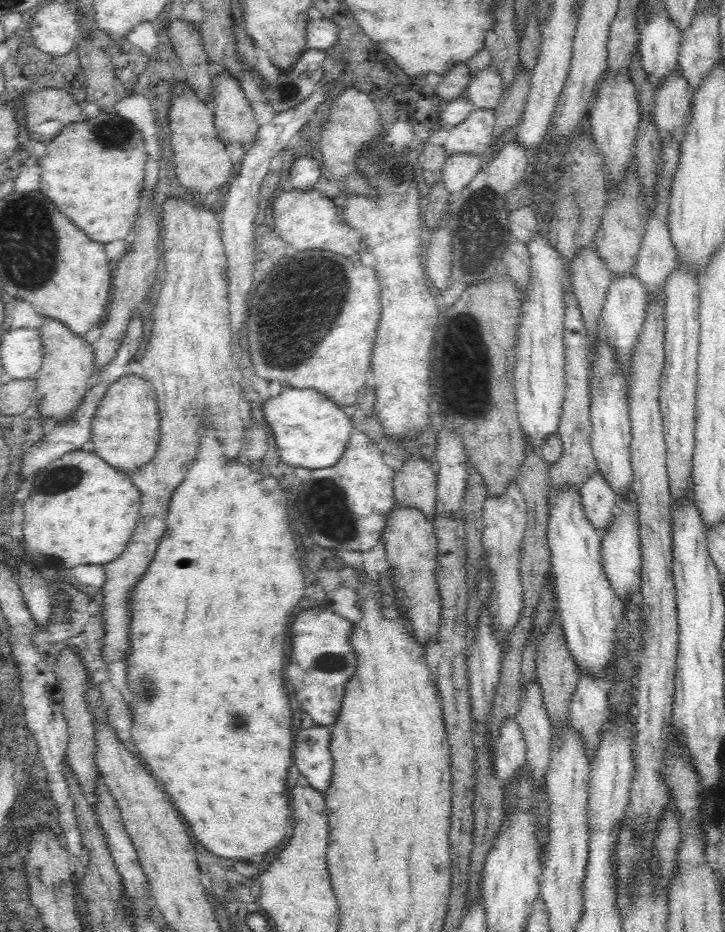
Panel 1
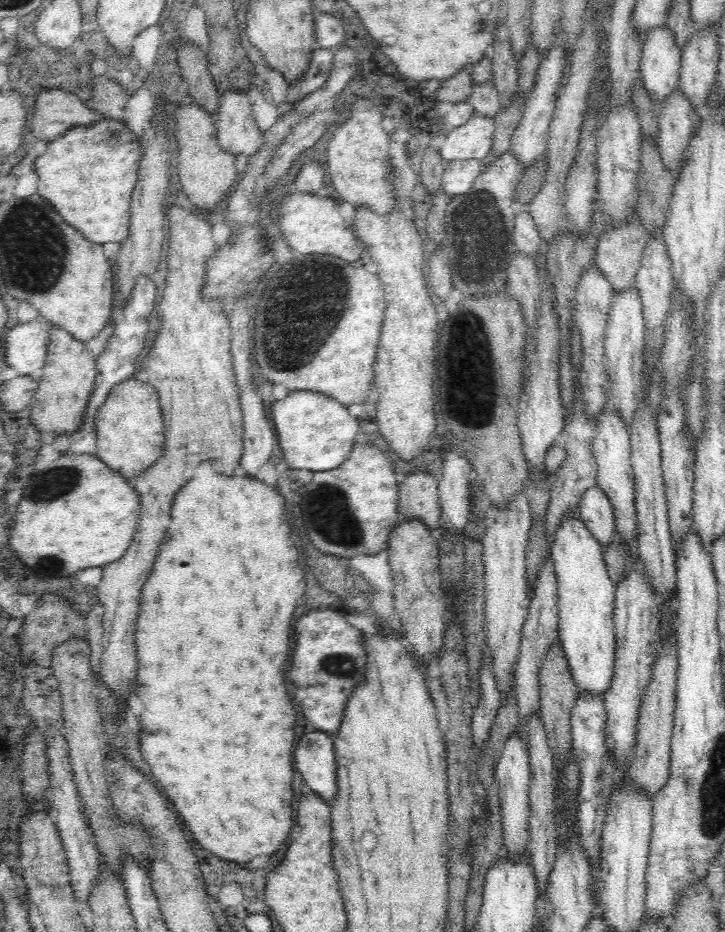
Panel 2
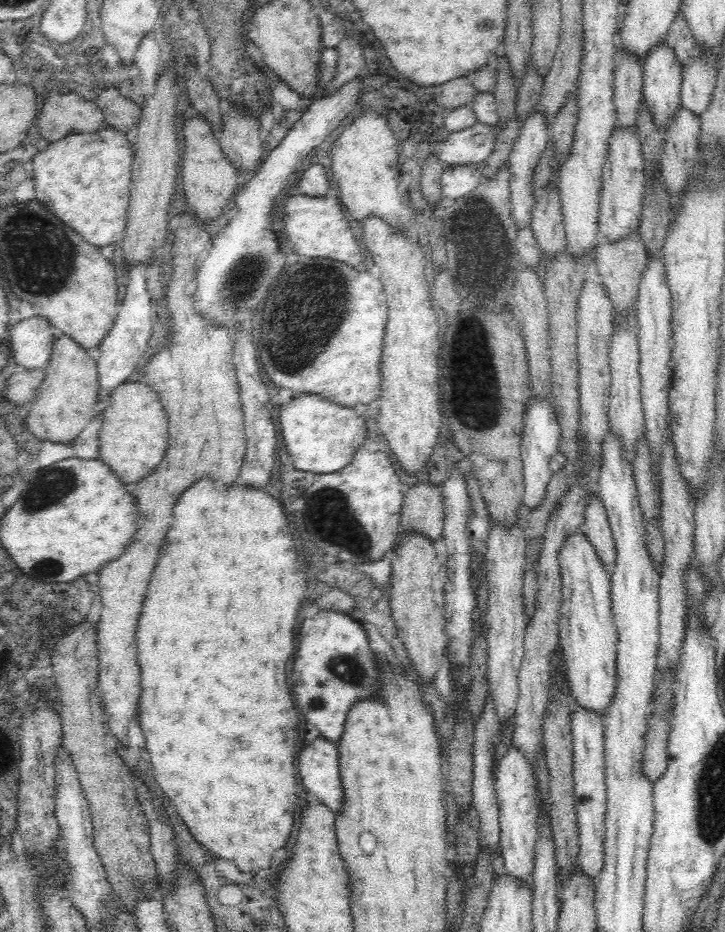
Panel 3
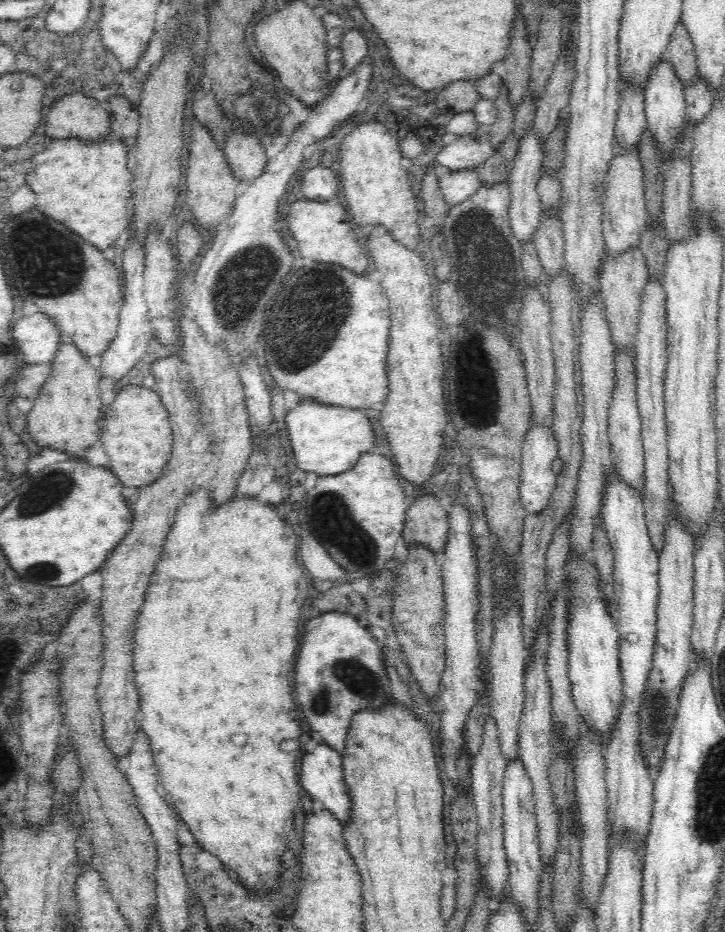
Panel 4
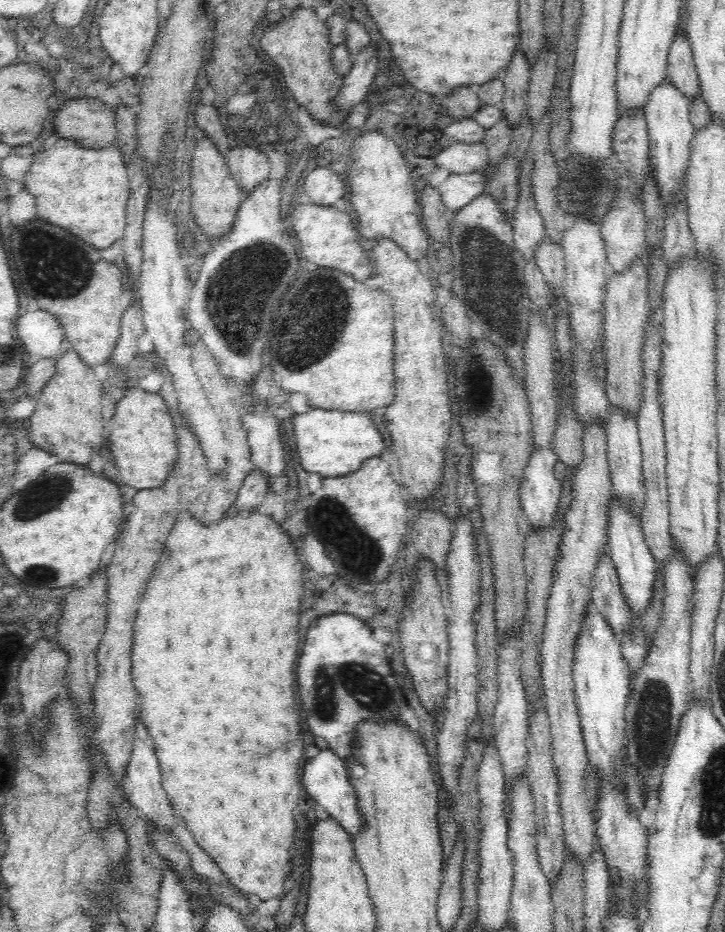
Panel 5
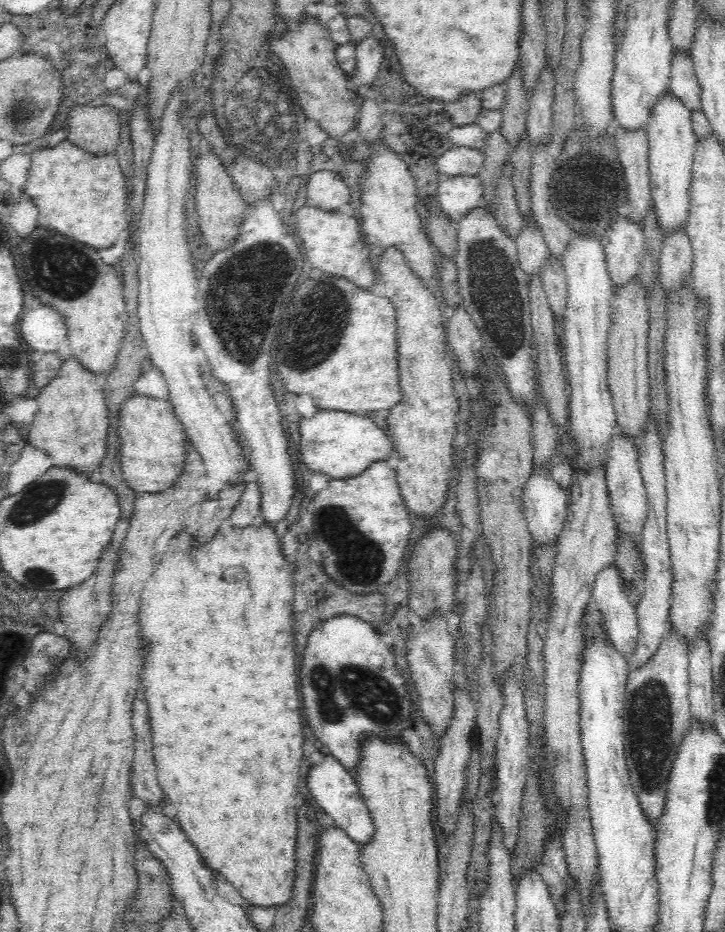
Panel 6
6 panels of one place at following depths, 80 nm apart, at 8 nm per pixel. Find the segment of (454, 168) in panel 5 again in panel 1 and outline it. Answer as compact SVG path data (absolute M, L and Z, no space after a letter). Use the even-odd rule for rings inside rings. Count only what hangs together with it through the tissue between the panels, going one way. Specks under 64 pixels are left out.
M475 108L467 118L454 128L447 128L448 135L442 144L446 154L471 152L482 154L484 146L492 139L496 126L494 108Z

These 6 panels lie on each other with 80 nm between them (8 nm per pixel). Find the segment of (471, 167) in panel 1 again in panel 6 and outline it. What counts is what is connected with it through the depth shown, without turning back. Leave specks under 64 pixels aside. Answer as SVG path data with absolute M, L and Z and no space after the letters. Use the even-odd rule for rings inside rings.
M478 175L454 176L437 186L436 192L439 207L455 224L466 210L481 203L483 182Z

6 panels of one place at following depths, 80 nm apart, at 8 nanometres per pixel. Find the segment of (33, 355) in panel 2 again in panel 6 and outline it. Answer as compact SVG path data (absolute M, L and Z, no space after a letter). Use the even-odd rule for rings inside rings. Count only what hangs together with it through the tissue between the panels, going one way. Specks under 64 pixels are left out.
M44 304L34 306L25 314L19 322L19 336L24 342L24 346L34 352L34 354L56 353L58 347L63 341L66 341L66 325L64 317L54 309Z

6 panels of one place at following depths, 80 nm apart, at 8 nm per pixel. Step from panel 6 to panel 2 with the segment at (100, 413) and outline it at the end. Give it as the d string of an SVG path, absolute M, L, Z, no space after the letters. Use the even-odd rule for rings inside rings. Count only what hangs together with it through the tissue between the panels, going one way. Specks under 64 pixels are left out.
M53 325L48 332L47 353L31 405L31 421L40 430L72 432L82 426L82 412L96 378L97 357L67 330Z

